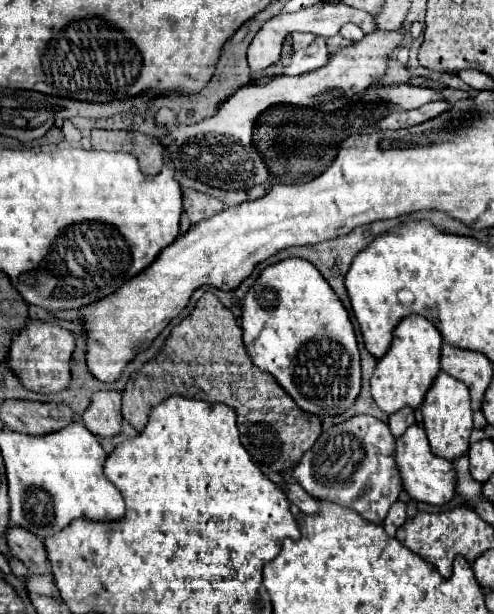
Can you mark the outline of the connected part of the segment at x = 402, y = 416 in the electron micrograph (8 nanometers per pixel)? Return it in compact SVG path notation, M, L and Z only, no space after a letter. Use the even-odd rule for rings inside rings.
M405 407L403 411L397 411L389 417L389 429L391 429L393 437L399 437L413 423L415 423L415 415L413 415L413 409L409 409L409 407Z

